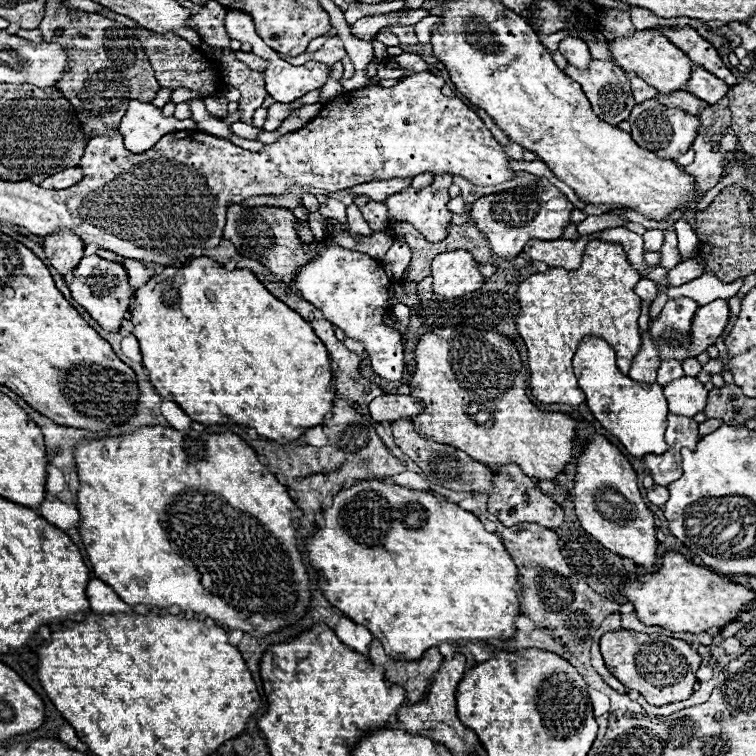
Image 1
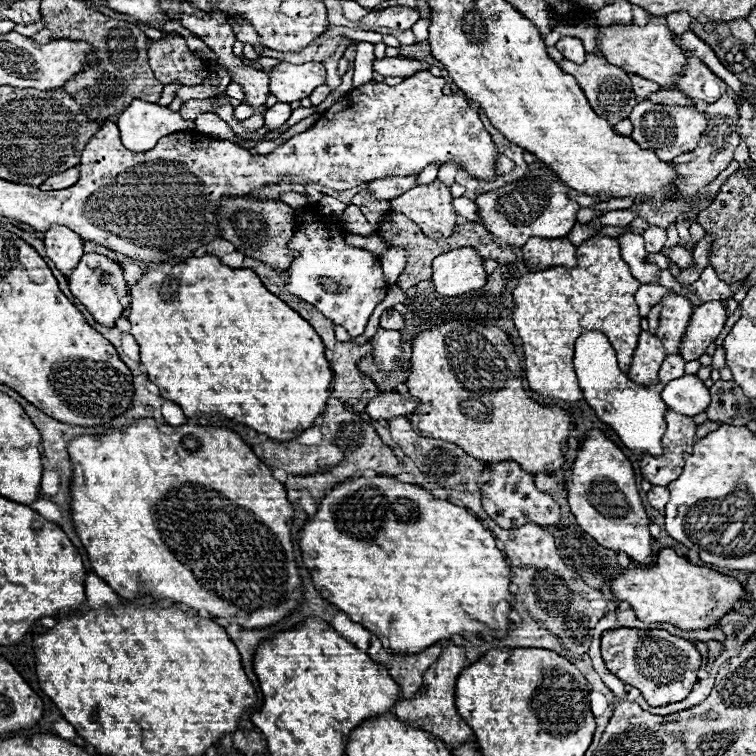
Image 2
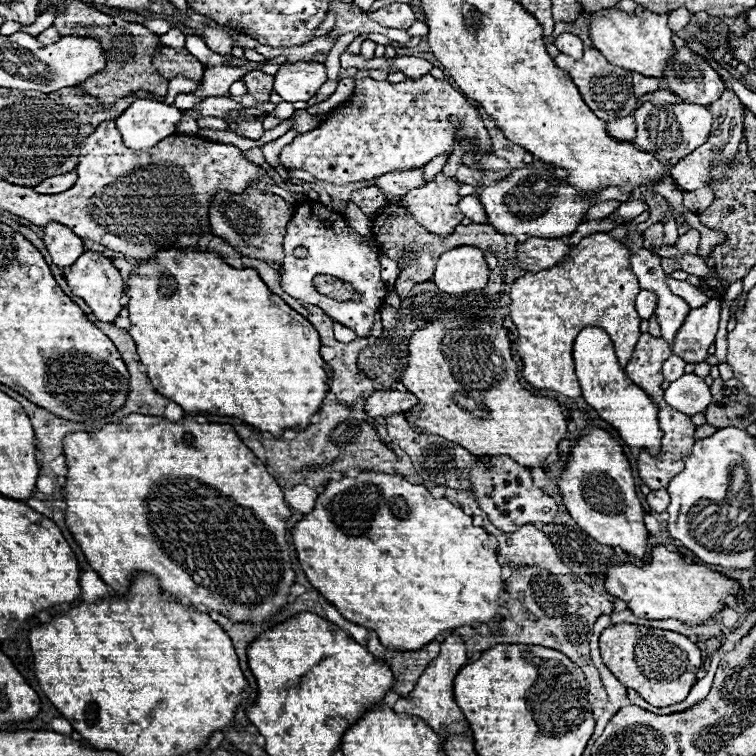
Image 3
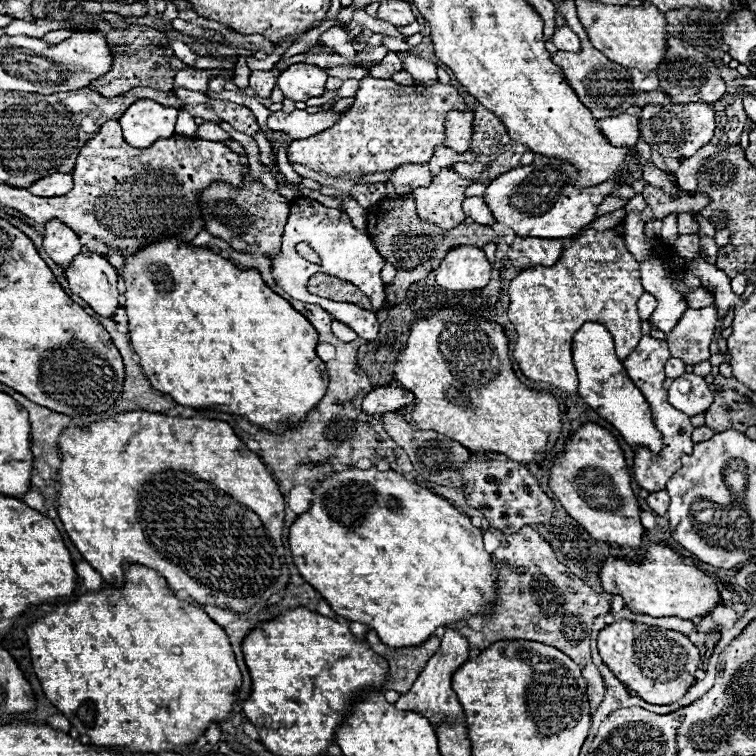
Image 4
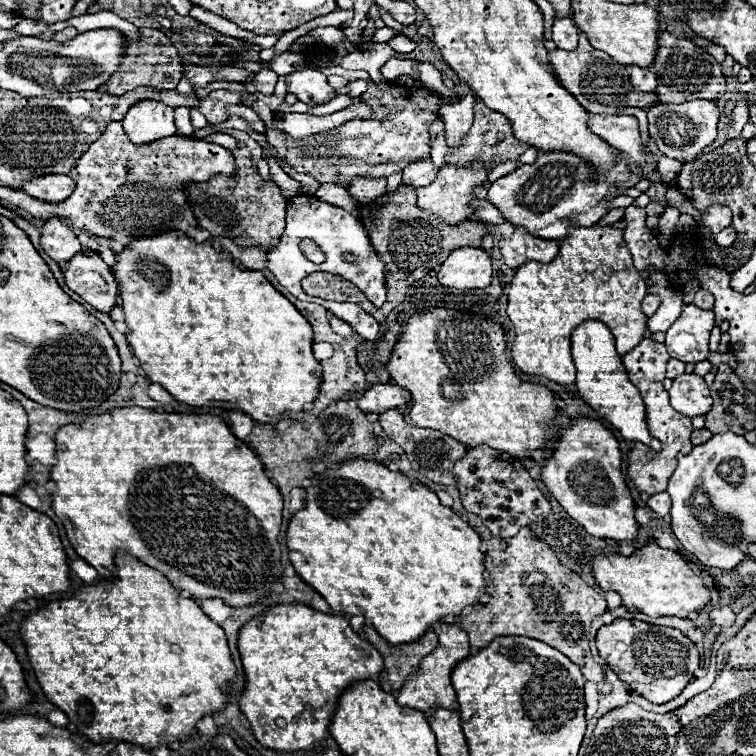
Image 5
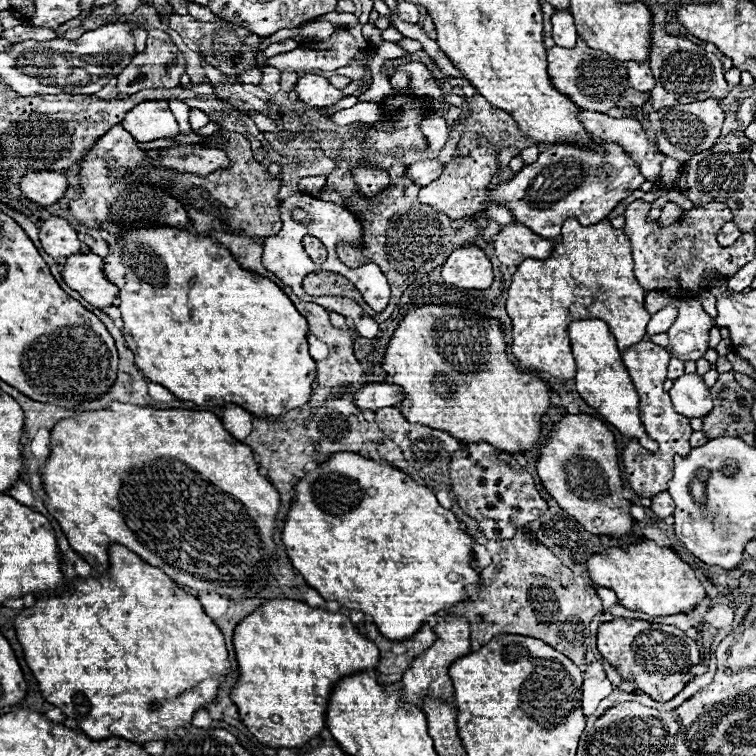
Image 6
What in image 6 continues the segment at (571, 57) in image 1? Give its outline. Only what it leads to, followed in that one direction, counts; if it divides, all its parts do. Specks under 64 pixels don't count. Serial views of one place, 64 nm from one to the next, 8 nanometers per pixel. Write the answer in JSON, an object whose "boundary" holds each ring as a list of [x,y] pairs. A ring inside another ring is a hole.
{"boundary":[[[556,8],[554,14],[552,14],[552,24],[554,24],[552,38],[554,38],[556,46],[564,46],[564,48],[576,46],[578,34],[576,34],[576,28],[574,28],[572,14],[568,10],[558,10]]]}

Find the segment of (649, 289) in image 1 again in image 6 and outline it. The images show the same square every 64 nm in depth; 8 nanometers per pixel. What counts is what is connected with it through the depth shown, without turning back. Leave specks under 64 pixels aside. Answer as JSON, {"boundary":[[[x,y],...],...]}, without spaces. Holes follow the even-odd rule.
{"boundary":[[[652,291],[646,294],[644,306],[646,306],[646,310],[648,310],[650,314],[656,314],[656,312],[658,312],[660,308],[664,308],[668,302],[670,302],[670,298],[668,298],[664,292]]]}

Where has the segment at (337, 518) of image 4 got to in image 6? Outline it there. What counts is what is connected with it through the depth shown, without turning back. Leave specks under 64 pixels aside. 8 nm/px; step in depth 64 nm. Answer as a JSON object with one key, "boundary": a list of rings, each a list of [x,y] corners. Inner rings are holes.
{"boundary":[[[336,452],[296,482],[292,508],[282,530],[282,542],[292,566],[308,586],[320,592],[328,602],[372,614],[378,630],[390,640],[410,638],[428,616],[468,600],[464,586],[478,584],[478,572],[470,566],[474,540],[462,532],[456,516],[442,508],[436,496],[408,474],[360,454]]]}

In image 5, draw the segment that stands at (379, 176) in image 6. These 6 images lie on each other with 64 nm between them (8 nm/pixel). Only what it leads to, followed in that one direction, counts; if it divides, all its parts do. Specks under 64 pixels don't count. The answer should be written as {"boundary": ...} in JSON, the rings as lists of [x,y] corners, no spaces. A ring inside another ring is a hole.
{"boundary":[[[356,176],[352,180],[352,186],[348,188],[348,192],[360,204],[368,204],[368,202],[376,200],[378,196],[386,194],[386,180],[384,178],[362,178],[362,176]]]}

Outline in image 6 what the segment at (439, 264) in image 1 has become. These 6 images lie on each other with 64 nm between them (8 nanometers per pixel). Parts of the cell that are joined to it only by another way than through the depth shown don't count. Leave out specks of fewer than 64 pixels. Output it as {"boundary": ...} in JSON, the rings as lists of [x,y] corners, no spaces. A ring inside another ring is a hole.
{"boundary":[[[466,246],[454,250],[442,266],[442,278],[446,284],[454,284],[466,290],[486,290],[492,286],[494,272],[490,258],[478,246]]]}

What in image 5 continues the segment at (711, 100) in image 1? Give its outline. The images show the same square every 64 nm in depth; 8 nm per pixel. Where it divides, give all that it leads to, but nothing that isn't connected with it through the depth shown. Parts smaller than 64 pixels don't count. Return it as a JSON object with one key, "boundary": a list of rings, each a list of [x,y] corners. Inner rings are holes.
{"boundary":[[[668,32],[658,34],[658,52],[652,64],[652,72],[658,78],[656,104],[682,104],[690,100],[718,100],[726,92],[726,80],[722,76],[720,64],[702,48],[690,40],[676,38]]]}

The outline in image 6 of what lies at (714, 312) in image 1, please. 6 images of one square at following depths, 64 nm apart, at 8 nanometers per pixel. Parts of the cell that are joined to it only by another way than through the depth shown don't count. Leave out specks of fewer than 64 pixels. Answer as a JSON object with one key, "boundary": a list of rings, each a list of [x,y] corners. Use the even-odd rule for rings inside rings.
{"boundary":[[[682,300],[678,318],[668,330],[668,352],[680,360],[700,360],[708,350],[708,332],[712,318],[704,312],[698,300]]]}

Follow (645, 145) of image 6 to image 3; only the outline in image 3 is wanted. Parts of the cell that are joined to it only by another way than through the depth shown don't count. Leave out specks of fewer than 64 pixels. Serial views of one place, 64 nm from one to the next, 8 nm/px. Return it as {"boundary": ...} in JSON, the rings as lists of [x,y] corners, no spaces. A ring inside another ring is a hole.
{"boundary":[[[624,116],[624,118],[614,118],[606,122],[606,132],[620,142],[634,142],[636,138],[636,122],[632,116]]]}

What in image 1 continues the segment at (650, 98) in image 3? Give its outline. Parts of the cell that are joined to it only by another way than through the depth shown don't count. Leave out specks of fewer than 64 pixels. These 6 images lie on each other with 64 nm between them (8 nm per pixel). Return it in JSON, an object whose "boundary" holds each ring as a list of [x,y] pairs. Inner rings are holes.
{"boundary":[[[678,90],[678,92],[672,92],[672,94],[658,94],[656,100],[664,106],[670,106],[670,108],[680,108],[680,110],[686,110],[690,114],[700,114],[700,108],[708,106],[706,102],[698,100],[696,96],[684,92],[684,90]]]}

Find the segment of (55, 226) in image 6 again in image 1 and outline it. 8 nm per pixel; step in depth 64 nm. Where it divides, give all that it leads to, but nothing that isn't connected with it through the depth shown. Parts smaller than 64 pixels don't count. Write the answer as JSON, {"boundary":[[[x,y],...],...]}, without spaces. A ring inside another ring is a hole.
{"boundary":[[[58,230],[44,238],[44,250],[52,266],[64,276],[74,270],[84,256],[84,242],[70,230]]]}

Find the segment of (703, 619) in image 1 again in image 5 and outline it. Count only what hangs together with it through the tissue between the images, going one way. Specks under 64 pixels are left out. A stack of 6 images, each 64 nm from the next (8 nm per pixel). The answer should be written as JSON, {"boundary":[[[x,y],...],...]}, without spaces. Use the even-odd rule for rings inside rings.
{"boundary":[[[650,542],[630,556],[622,554],[600,554],[592,560],[592,574],[602,590],[614,590],[622,596],[622,604],[630,612],[642,612],[652,618],[660,616],[680,616],[688,618],[690,612],[698,612],[710,602],[710,590],[704,586],[702,578],[694,574],[692,568],[674,550],[660,548]]]}

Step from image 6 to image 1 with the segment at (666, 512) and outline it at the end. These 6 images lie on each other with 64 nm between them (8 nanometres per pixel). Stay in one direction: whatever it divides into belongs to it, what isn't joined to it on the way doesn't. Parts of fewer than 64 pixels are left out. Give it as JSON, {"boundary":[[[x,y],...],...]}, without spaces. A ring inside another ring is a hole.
{"boundary":[[[652,486],[648,488],[648,500],[654,504],[654,506],[664,506],[666,500],[668,500],[668,488],[666,486]]]}

